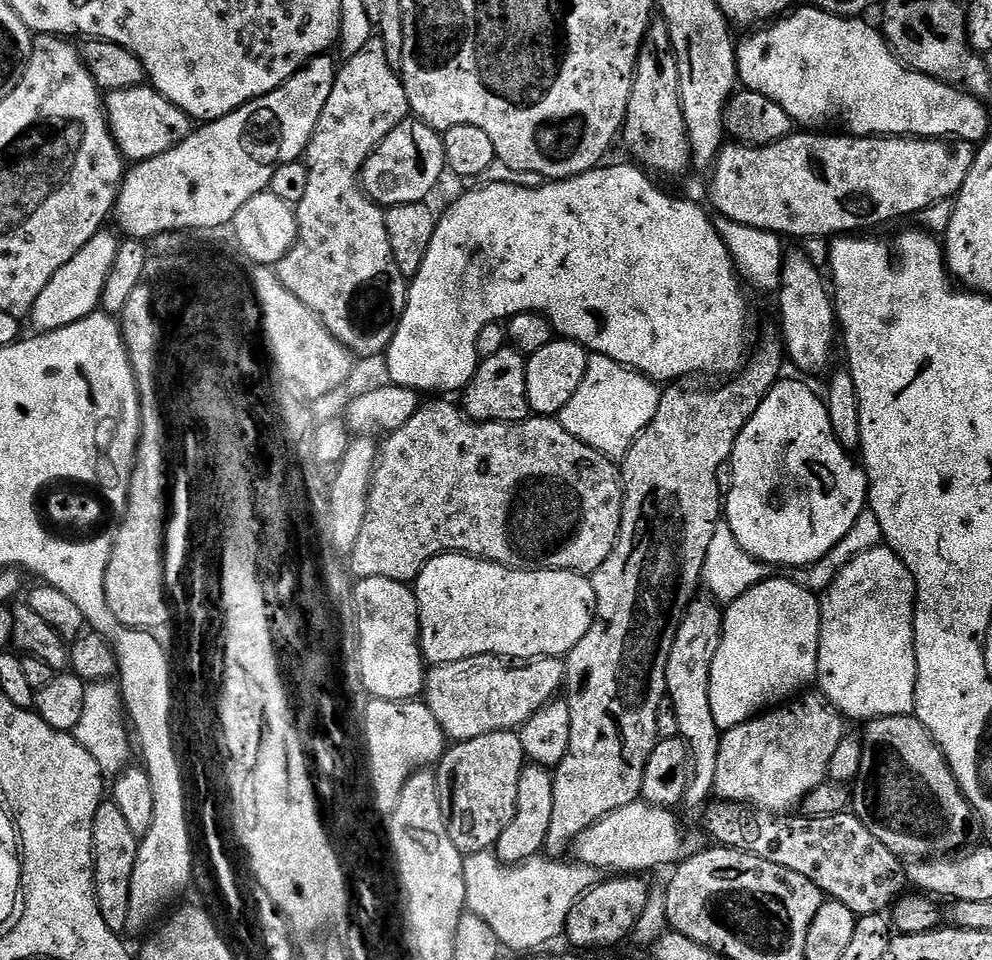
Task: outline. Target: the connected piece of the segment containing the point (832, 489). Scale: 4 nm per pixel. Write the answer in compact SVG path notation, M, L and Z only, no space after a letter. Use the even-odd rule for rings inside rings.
M777 380L762 406L758 406L750 422L746 422L738 434L730 461L734 486L730 486L723 501L722 516L742 550L761 560L765 566L777 564L780 568L804 570L830 554L830 550L850 534L850 526L854 526L865 512L868 473L857 461L855 464L840 445L837 429L830 422L827 403L821 397L819 400L815 390L807 388L803 384L805 381L800 380Z

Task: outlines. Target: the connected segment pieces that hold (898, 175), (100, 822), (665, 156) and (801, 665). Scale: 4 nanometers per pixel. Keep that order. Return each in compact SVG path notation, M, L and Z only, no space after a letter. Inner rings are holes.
M796 130L791 134L776 140L772 144L762 144L759 146L749 146L739 142L725 143L720 149L719 156L716 157L715 164L710 169L712 181L708 184L708 196L712 199L714 207L720 211L719 215L725 220L733 220L744 226L754 226L758 230L775 232L781 237L788 236L828 236L836 238L841 234L860 234L865 230L876 230L879 224L888 224L891 220L896 220L899 216L912 216L915 212L920 212L923 208L928 208L931 204L936 204L939 200L951 201L959 192L960 187L966 182L966 174L972 165L974 155L973 149L964 142L953 142L951 139L943 140L921 140L914 136L815 136L812 130Z
M105 799L98 806L98 814L94 814L94 830L92 831L92 857L94 858L94 874L96 875L96 901L102 914L102 922L110 926L117 934L128 932L130 918L130 878L134 878L134 862L138 858L140 840L130 830L122 810L112 799Z
M656 18L648 30L648 38L640 48L640 56L636 60L636 77L632 83L630 106L626 110L626 118L622 129L622 144L628 147L628 152L639 167L649 173L657 172L660 176L680 176L692 164L692 151L688 141L686 122L682 118L682 102L678 86L678 62L668 37L668 27L663 19Z
M765 578L760 584L755 584L742 598L738 598L732 604L727 605L724 612L724 629L718 646L718 654L714 658L714 666L710 670L710 714L714 714L714 722L722 729L727 730L745 724L753 716L761 715L803 693L804 688L816 679L816 667L818 666L818 650L820 649L820 600L817 593L805 588L803 583L792 580L772 580Z

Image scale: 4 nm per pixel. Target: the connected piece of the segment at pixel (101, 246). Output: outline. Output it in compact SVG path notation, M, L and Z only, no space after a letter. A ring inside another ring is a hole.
M101 230L97 236L90 238L62 270L50 278L46 290L38 294L38 302L34 302L30 313L30 321L37 333L62 330L82 318L93 315L101 307L104 291L106 290L106 278L110 278L110 270L114 266L114 260L118 258L118 252L122 243L121 237L115 231Z

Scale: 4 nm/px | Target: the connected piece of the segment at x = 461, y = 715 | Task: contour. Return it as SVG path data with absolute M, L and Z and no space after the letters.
M491 656L462 658L458 662L435 665L427 673L423 703L438 718L445 737L459 742L491 732L518 730L538 710L549 704L565 687L566 664L560 658L541 658L507 668L505 661Z

